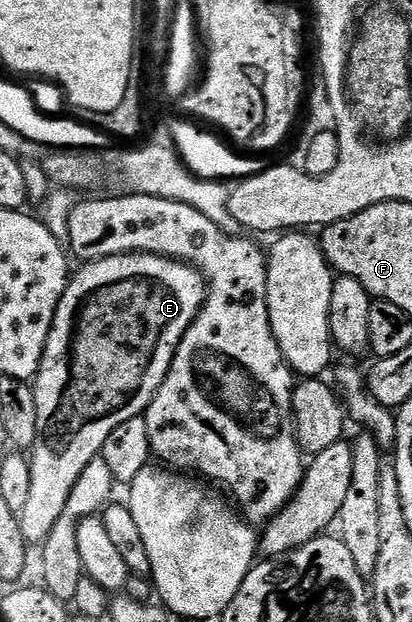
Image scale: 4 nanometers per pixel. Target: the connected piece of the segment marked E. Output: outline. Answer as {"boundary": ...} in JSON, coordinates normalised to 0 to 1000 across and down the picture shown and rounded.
{"boundary":[[[296,407],[209,421],[192,431],[201,432],[184,439],[180,434],[138,487],[95,596],[80,608],[90,641],[90,706],[70,725],[80,770],[61,815],[41,826],[51,860],[68,876],[104,873],[129,854],[131,842],[158,822],[180,778],[218,741],[248,730],[255,706],[265,706],[294,680],[354,666],[420,584],[449,532],[459,532],[502,477],[502,455],[490,439],[415,413]]]}

